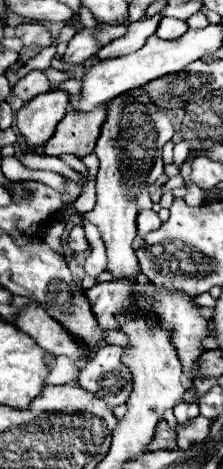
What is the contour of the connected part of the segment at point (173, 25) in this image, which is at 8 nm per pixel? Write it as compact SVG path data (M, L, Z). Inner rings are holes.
M164 17L156 35L162 39L178 39L180 35L184 35L188 31L188 23L182 19L172 19L172 17Z

